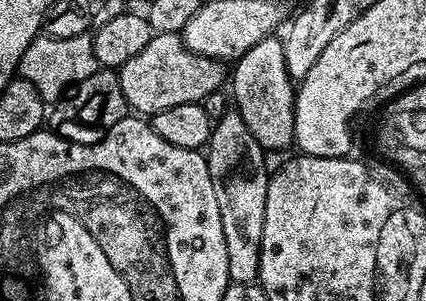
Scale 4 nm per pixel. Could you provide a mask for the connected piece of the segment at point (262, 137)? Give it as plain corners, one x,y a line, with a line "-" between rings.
278,35
267,36
245,51
229,74
229,92
234,109
243,118
251,134
255,135
261,148
267,152
293,144
296,91
287,74
283,44
284,41

